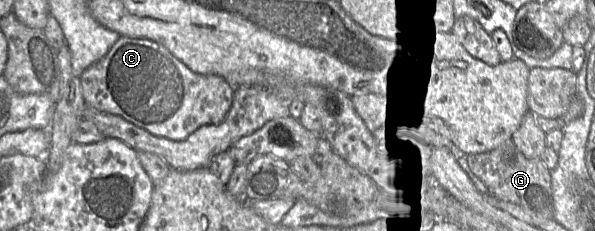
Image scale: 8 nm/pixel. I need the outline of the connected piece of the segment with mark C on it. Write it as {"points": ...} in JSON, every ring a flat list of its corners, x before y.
{"points":[[120,36,103,58,85,69,80,75,80,84,86,106,121,116,153,135,173,140,187,137,202,125,222,121,232,105,235,92,235,87,221,76,192,71,161,43,128,36]]}

